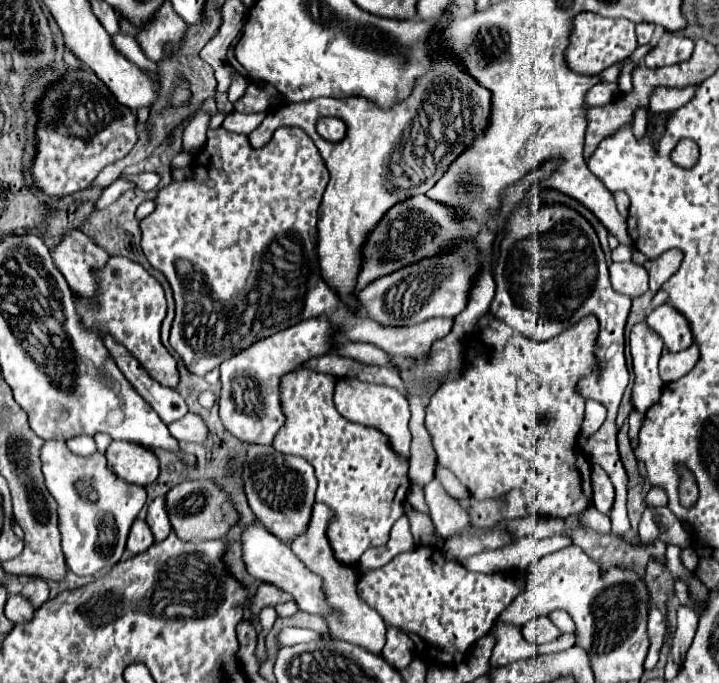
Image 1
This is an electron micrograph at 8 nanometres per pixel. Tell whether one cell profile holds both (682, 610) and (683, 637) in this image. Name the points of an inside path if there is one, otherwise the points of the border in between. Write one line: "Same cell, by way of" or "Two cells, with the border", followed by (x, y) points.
Same cell, by way of (683, 624)

